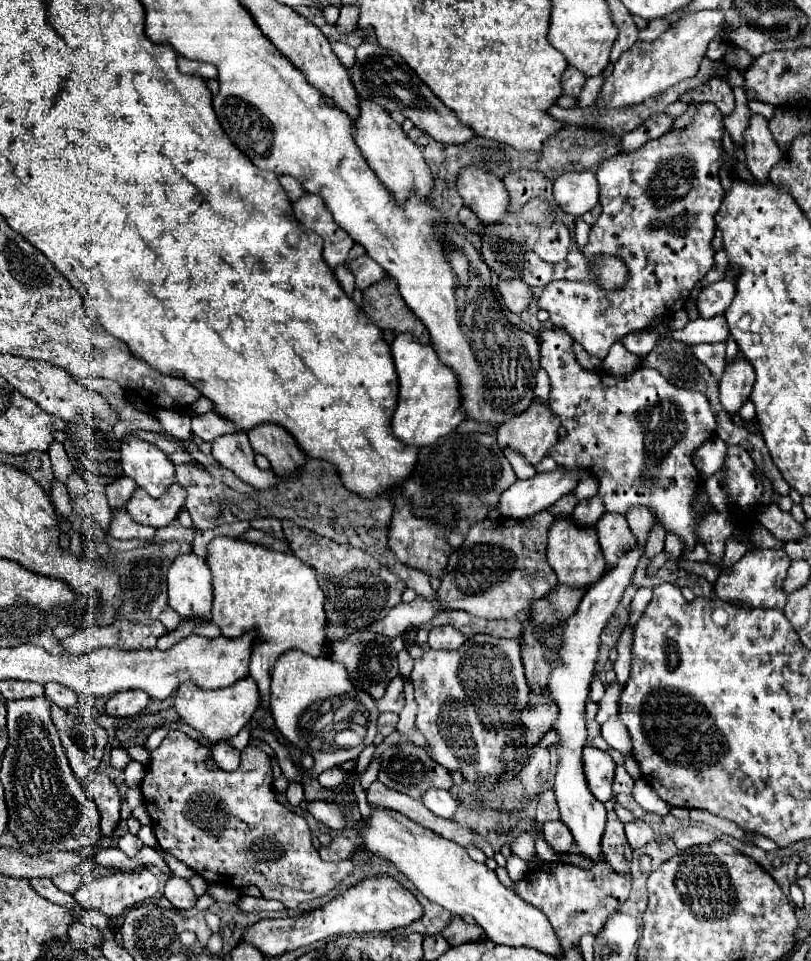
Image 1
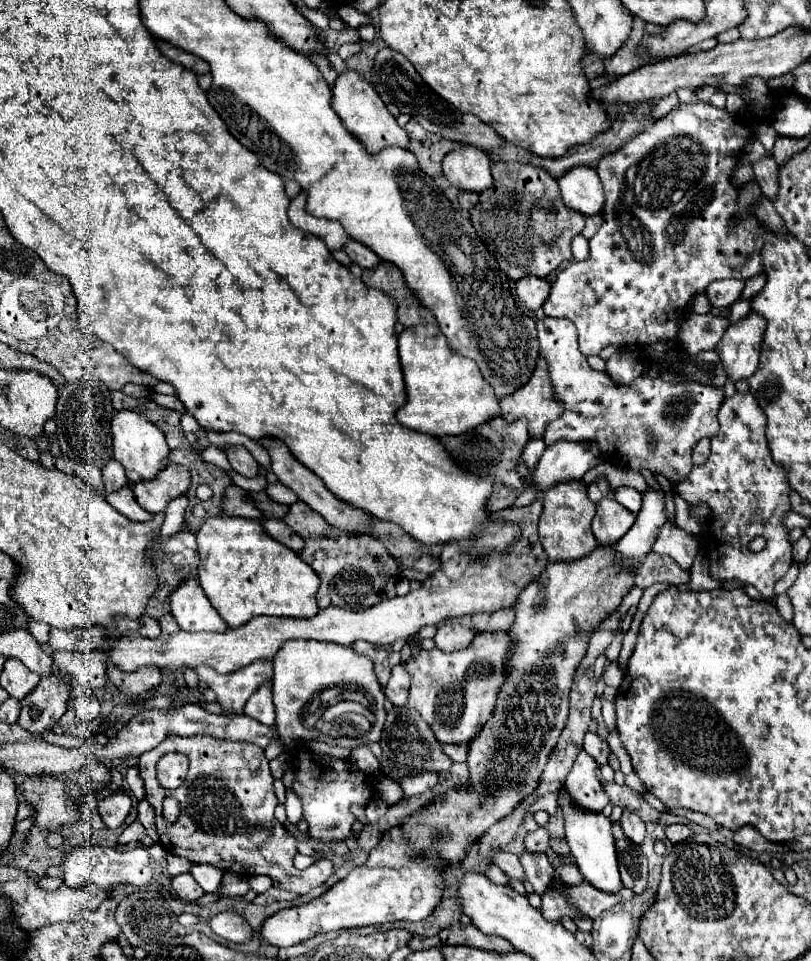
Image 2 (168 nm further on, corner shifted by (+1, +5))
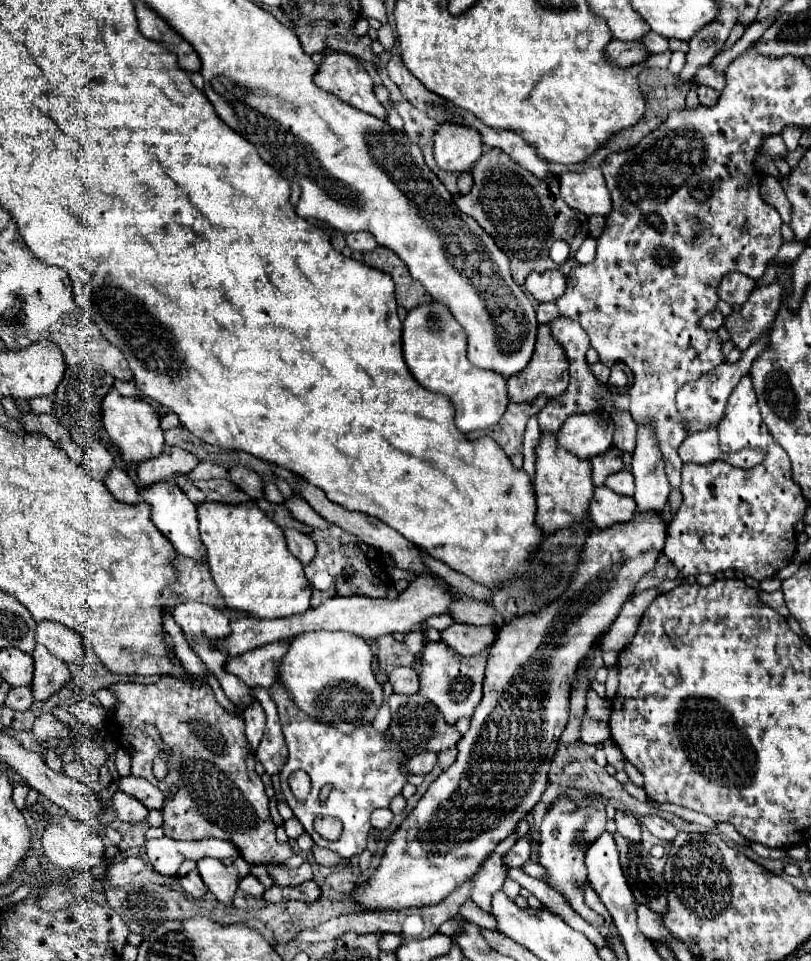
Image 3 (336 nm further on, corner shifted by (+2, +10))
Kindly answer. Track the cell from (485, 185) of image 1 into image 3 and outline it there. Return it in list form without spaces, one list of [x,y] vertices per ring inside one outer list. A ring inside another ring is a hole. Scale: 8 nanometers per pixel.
[[[437,126],[435,130],[435,162],[447,172],[471,172],[483,154],[483,142],[475,128],[469,126]]]

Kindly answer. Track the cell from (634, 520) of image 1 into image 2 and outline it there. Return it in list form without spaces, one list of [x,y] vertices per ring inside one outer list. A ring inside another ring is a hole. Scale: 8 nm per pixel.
[[[618,487],[614,491],[614,499],[632,513],[638,513],[642,507],[642,493],[638,493],[634,487]]]

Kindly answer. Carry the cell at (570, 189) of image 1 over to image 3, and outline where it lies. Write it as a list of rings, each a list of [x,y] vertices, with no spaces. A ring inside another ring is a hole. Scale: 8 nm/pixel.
[[[599,168],[583,172],[563,172],[559,176],[561,198],[587,216],[607,216],[611,212],[611,196]]]

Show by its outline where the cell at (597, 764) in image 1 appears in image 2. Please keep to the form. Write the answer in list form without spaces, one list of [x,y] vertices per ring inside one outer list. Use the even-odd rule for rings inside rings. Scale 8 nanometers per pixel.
[[[580,751],[562,787],[564,791],[568,791],[572,803],[584,807],[584,811],[602,813],[602,809],[610,803],[610,799],[600,787],[600,779],[596,777],[596,767],[598,763],[586,751]]]

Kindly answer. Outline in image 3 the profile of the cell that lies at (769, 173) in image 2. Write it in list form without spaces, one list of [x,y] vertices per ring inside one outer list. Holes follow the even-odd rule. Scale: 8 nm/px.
[[[765,176],[761,182],[761,198],[775,206],[775,210],[781,214],[781,220],[789,224],[791,220],[791,204],[787,202],[787,196],[783,194],[783,188],[779,184],[777,176]]]

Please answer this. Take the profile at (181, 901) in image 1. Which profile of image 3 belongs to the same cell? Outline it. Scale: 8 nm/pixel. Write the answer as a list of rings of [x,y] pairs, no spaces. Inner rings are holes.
[[[193,870],[193,872],[185,874],[185,876],[181,876],[179,882],[181,882],[181,888],[185,890],[187,896],[203,898],[203,896],[207,894],[207,888],[203,886],[203,880],[199,878],[199,872],[197,872],[197,870]]]

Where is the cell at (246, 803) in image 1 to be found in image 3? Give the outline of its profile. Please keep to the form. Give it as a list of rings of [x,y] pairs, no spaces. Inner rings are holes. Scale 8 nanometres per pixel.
[[[161,678],[153,684],[119,682],[113,684],[111,690],[119,698],[119,706],[115,708],[113,716],[107,722],[109,730],[123,730],[119,744],[127,748],[131,754],[131,774],[149,780],[167,796],[165,806],[161,810],[165,836],[173,840],[203,840],[203,838],[227,840],[239,850],[241,858],[253,866],[279,864],[291,858],[293,850],[289,842],[279,842],[275,838],[275,824],[269,814],[269,798],[265,794],[265,784],[261,776],[255,772],[255,754],[249,750],[249,740],[245,736],[245,720],[239,714],[239,710],[237,712],[225,710],[215,700],[215,694],[207,682],[193,684],[187,678]],[[143,722],[153,724],[159,730],[161,740],[167,746],[175,748],[177,756],[171,760],[169,774],[165,780],[157,780],[153,776],[151,768],[153,768],[153,758],[159,752],[159,744],[153,738],[139,732],[139,726]],[[171,786],[177,786],[175,796],[169,794]]]

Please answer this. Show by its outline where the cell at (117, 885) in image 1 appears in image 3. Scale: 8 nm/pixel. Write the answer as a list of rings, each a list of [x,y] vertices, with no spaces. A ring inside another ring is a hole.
[[[55,816],[41,838],[45,856],[53,866],[69,870],[95,868],[105,860],[103,840],[83,822]]]

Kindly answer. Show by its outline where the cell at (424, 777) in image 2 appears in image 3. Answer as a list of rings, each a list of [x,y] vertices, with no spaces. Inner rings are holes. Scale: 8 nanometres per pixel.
[[[421,752],[409,760],[409,770],[413,776],[425,776],[433,770],[435,762],[437,762],[435,752]]]

